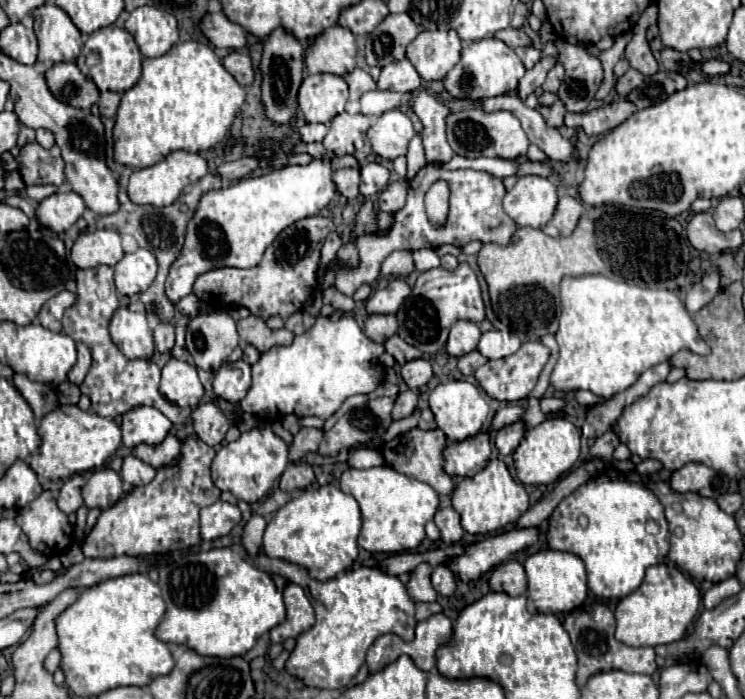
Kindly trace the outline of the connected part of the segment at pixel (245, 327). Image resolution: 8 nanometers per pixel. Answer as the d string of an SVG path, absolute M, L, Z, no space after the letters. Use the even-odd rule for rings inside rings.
M246 317L242 321L238 321L238 337L244 343L254 345L260 353L272 349L272 347L280 347L280 345L290 345L294 335L288 333L288 329L268 329L266 321L260 317Z

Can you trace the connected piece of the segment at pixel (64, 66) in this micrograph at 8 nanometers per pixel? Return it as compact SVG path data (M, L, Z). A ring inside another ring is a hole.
M60 63L50 67L46 73L46 83L48 89L52 91L52 95L62 101L68 103L72 107L80 107L80 109L88 109L92 107L100 93L94 85L94 81L90 77L86 77L76 63Z

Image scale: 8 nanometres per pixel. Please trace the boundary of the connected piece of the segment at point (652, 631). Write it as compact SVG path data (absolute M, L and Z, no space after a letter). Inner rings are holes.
M668 563L652 565L638 591L618 601L614 609L616 639L630 647L668 645L684 637L688 625L694 621L700 607L700 593L694 583Z

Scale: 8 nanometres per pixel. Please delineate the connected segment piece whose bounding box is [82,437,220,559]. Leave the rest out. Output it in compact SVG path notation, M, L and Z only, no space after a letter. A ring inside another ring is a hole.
M196 437L182 443L182 459L172 469L158 469L152 483L136 487L124 495L114 507L104 509L92 531L82 541L82 553L88 559L110 559L120 555L146 557L174 549L190 549L200 545L198 513L220 497L220 489L212 483L210 465L214 449ZM182 473L182 479L180 479Z

